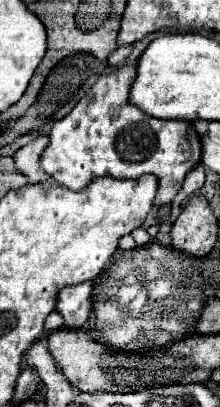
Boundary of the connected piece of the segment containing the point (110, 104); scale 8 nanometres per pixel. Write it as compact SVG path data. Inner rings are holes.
M135 63L101 75L73 111L53 125L49 133L51 143L43 151L41 167L51 179L71 191L85 189L93 179L105 175L135 179L151 173L159 181L153 205L163 207L173 201L185 175L201 161L201 137L189 121L159 121L127 101L131 81L135 79Z

